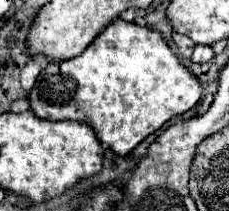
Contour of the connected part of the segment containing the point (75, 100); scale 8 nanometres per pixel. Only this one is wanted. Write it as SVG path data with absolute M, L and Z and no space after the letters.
M124 19L112 21L78 57L48 63L48 67L38 75L32 91L28 93L30 109L36 117L48 121L84 121L94 127L98 139L110 147L116 155L128 155L140 141L150 133L160 129L174 115L192 109L202 97L202 87L194 75L178 61L162 35L154 29L128 23Z

